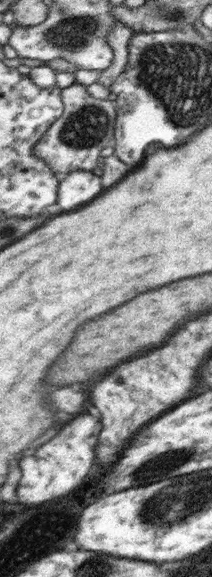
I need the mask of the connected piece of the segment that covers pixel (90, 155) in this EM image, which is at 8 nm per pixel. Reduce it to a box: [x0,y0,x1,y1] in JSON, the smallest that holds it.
[32,83,116,174]

